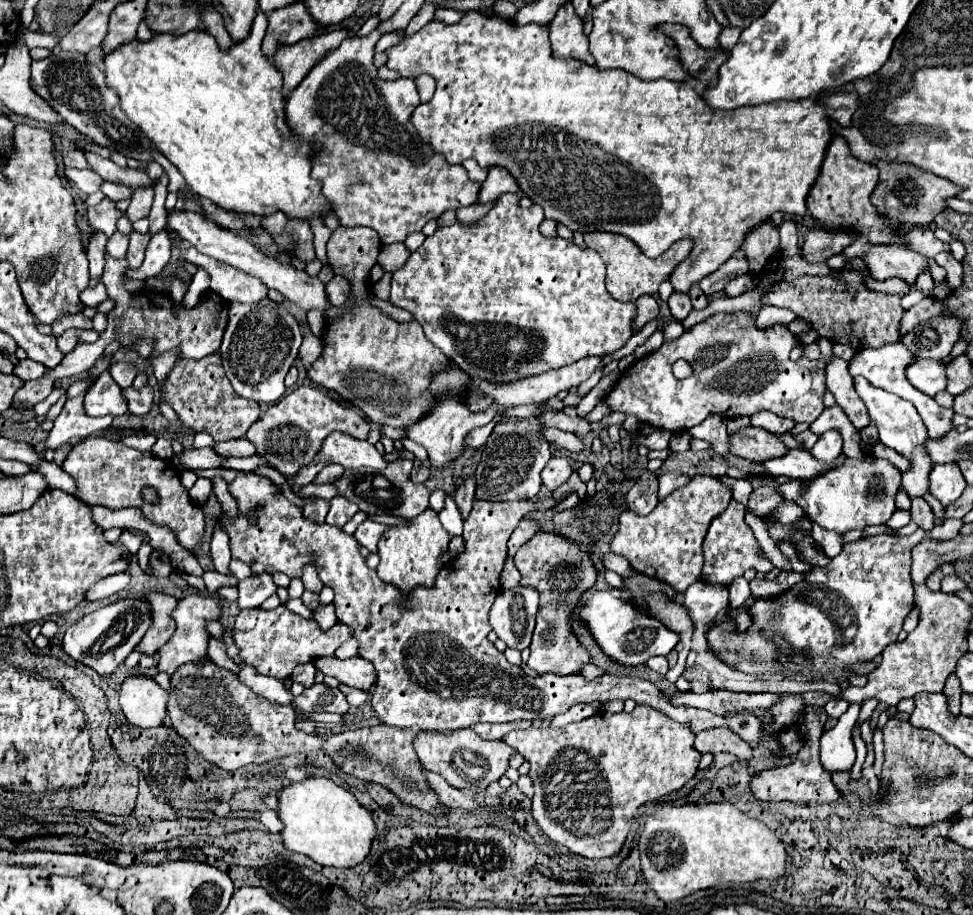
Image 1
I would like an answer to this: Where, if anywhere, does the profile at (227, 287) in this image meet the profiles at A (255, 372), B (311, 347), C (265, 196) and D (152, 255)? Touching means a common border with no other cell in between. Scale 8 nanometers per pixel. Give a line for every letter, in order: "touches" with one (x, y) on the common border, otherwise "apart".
A: touches (249, 304)
B: apart
C: apart
D: touches (170, 251)

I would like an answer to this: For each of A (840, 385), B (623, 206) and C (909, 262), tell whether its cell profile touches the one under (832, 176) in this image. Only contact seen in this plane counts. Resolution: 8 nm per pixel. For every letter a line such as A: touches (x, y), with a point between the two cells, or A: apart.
A: apart
B: touches (817, 175)
C: touches (876, 244)

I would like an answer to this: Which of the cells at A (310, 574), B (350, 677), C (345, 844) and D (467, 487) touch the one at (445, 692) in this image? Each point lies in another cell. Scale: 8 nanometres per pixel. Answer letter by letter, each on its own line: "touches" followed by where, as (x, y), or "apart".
A: touches (316, 569)
B: touches (374, 669)
C: apart
D: touches (470, 510)

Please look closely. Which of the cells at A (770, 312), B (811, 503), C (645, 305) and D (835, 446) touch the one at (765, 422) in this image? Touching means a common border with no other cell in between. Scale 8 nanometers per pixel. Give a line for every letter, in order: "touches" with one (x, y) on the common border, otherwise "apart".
A: apart
B: apart
C: apart
D: apart

